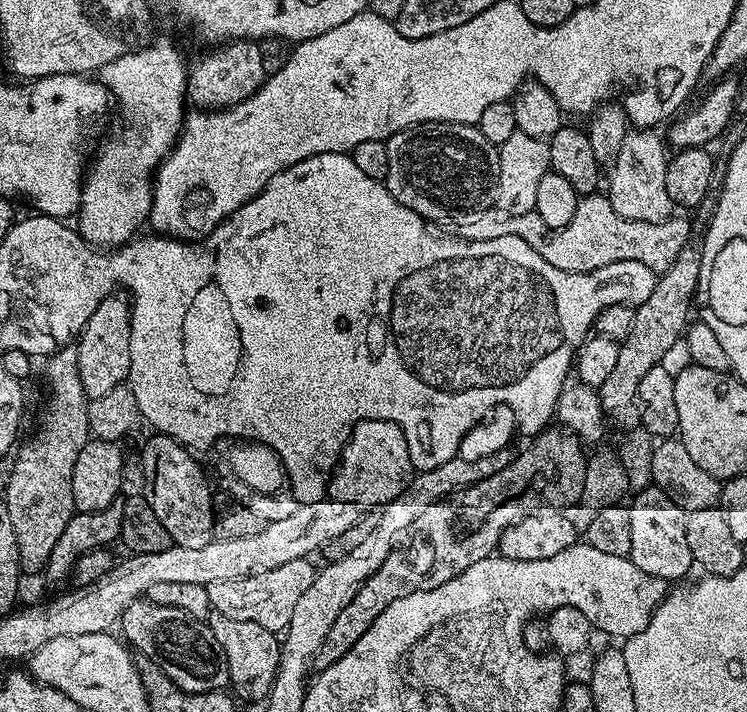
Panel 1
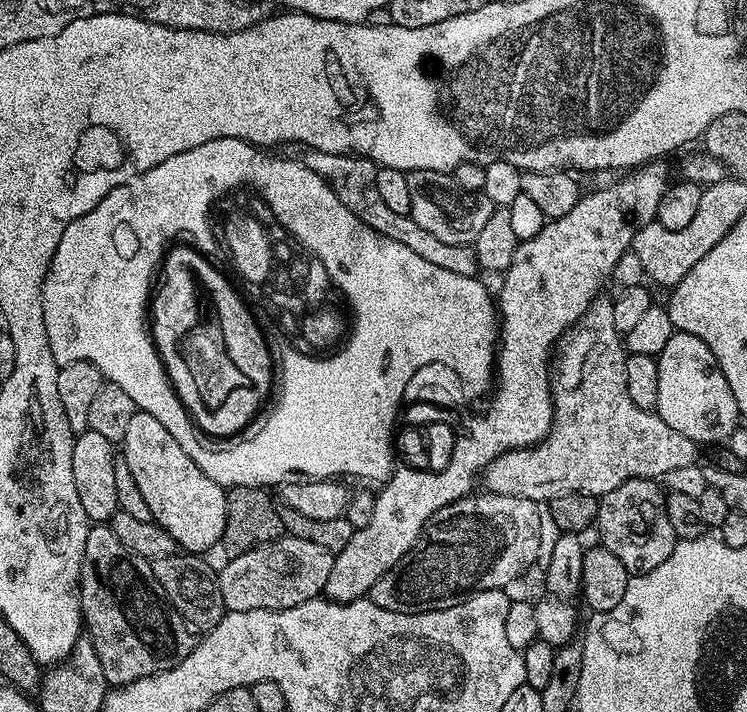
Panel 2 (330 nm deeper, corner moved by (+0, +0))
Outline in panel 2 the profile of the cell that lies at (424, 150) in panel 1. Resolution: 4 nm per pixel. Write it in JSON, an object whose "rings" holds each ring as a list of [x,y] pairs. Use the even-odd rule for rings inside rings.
{"rings":[[[418,170],[408,173],[410,182],[410,206],[412,220],[434,234],[442,242],[471,245],[482,234],[482,226],[486,226],[486,218],[490,218],[493,209],[483,195],[467,192],[455,183],[447,172],[434,170]]]}

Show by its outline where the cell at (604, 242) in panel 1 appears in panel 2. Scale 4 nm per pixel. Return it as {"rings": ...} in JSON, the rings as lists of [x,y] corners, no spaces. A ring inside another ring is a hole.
{"rings":[[[304,148],[302,154],[304,154],[302,163],[310,170],[314,170],[314,174],[323,178],[334,190],[334,194],[338,194],[342,206],[346,206],[346,210],[350,210],[359,220],[366,222],[366,226],[378,230],[378,234],[386,234],[386,238],[394,238],[394,242],[402,242],[402,246],[414,250],[414,254],[418,254],[433,266],[439,266],[441,270],[450,270],[450,274],[477,275],[475,247],[442,242],[434,238],[434,234],[422,230],[422,226],[418,226],[418,222],[414,222],[411,216],[394,214],[394,210],[386,207],[386,202],[382,202],[378,194],[378,182],[376,181],[378,165],[372,160],[351,154],[330,154],[313,148]]]}

